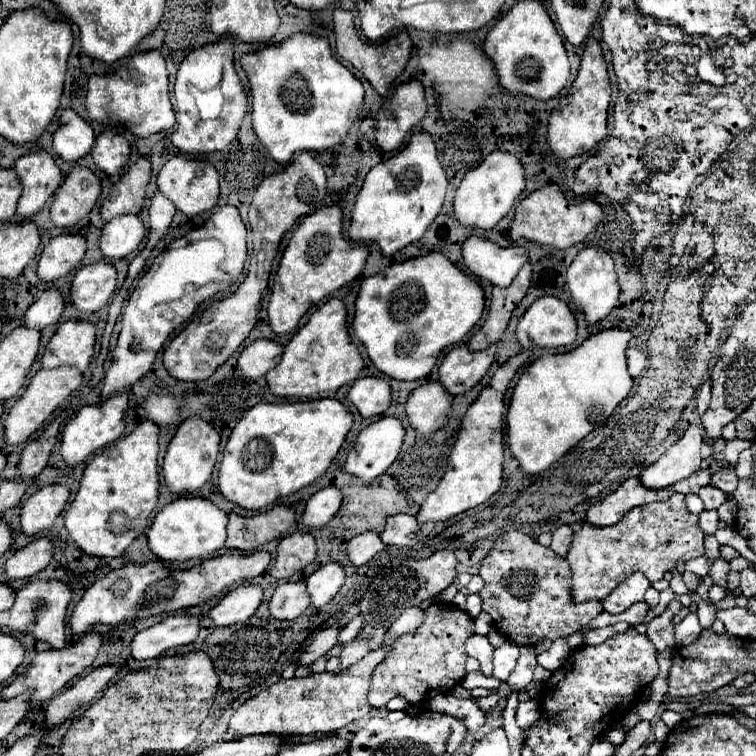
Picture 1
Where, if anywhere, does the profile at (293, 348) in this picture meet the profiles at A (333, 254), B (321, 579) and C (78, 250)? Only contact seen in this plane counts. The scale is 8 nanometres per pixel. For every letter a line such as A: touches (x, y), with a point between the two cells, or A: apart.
A: touches (321, 303)
B: apart
C: apart

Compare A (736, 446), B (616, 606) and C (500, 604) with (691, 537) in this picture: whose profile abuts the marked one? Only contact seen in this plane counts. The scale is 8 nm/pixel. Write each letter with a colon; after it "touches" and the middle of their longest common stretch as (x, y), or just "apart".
A: apart
B: touches (626, 578)
C: touches (571, 581)

